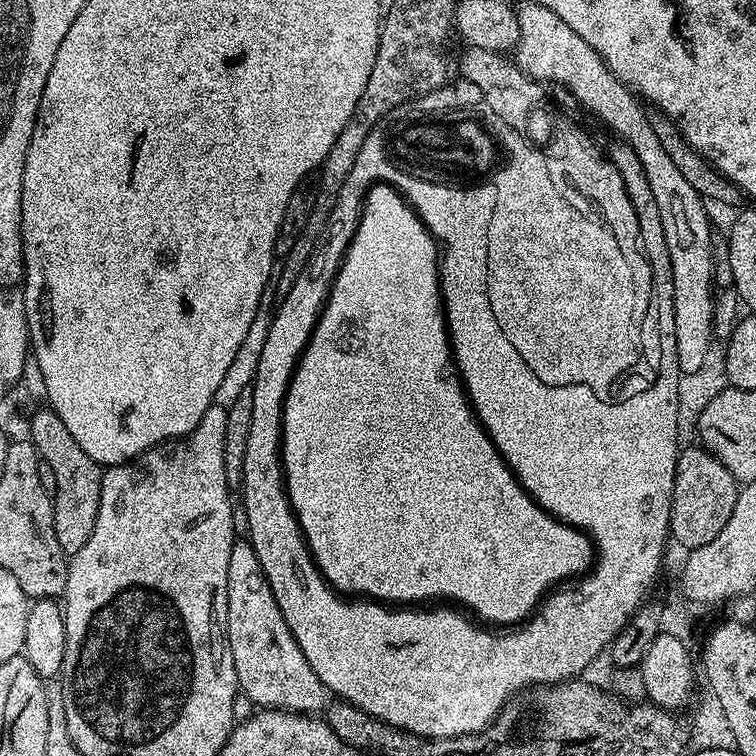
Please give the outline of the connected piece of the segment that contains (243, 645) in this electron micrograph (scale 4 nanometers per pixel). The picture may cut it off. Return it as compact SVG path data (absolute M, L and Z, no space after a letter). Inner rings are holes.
M237 539L230 550L230 567L226 570L228 583L228 645L232 655L232 669L238 674L239 691L249 696L261 709L282 708L286 712L302 712L320 714L330 703L328 687L320 681L318 674L306 662L306 654L298 646L294 634L290 634L290 626L286 626L286 618L282 618L282 610L278 610L278 602L274 602L274 590L270 590L270 582L266 582L266 574L262 574L262 562L258 562L258 554L254 554L251 543L247 539Z

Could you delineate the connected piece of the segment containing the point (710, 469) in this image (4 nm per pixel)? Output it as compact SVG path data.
M702 446L681 447L680 456L676 460L668 527L671 539L677 540L684 550L714 542L722 526L730 522L739 493L738 481L732 477L730 470L726 470L726 466L722 466L722 462L718 462L718 458L714 458Z

